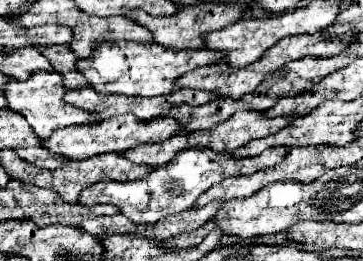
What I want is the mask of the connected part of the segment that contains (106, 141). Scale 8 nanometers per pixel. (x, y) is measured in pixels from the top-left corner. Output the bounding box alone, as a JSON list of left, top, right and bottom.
[41,115,179,161]

